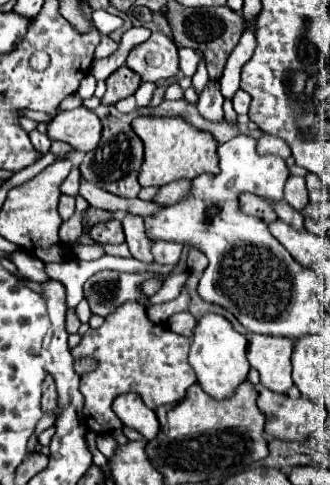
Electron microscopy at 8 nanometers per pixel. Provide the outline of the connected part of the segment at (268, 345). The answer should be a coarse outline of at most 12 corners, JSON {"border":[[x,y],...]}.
{"border":[[247,332],[247,358],[273,392],[293,386],[293,340]]}

